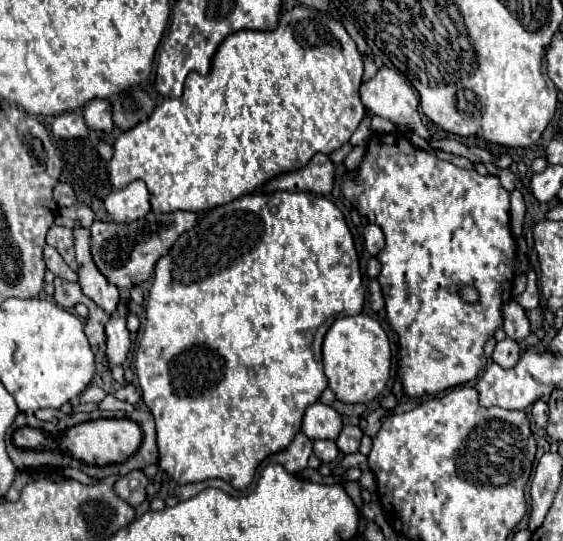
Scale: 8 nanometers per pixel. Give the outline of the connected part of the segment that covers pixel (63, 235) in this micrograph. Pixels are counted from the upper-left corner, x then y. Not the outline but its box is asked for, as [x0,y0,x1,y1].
[47,226,77,268]

